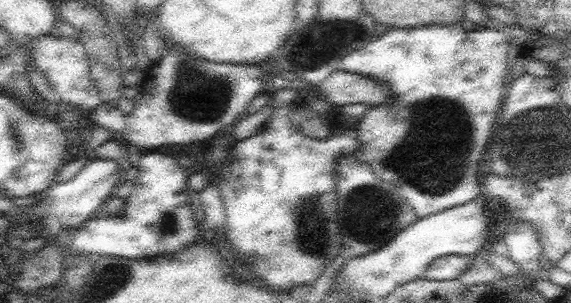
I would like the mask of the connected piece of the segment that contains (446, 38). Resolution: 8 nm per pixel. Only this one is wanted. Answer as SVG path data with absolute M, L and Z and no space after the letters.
M461 24L395 28L385 31L385 35L367 43L362 49L354 49L342 59L342 69L346 72L363 73L383 80L392 89L389 101L381 107L371 107L362 116L356 127L362 141L361 147L353 156L357 161L369 165L381 180L395 185L419 219L465 205L480 196L481 183L477 167L508 94L503 81L507 70L511 68L508 47L512 41L514 37L511 33L491 28L466 32Z

